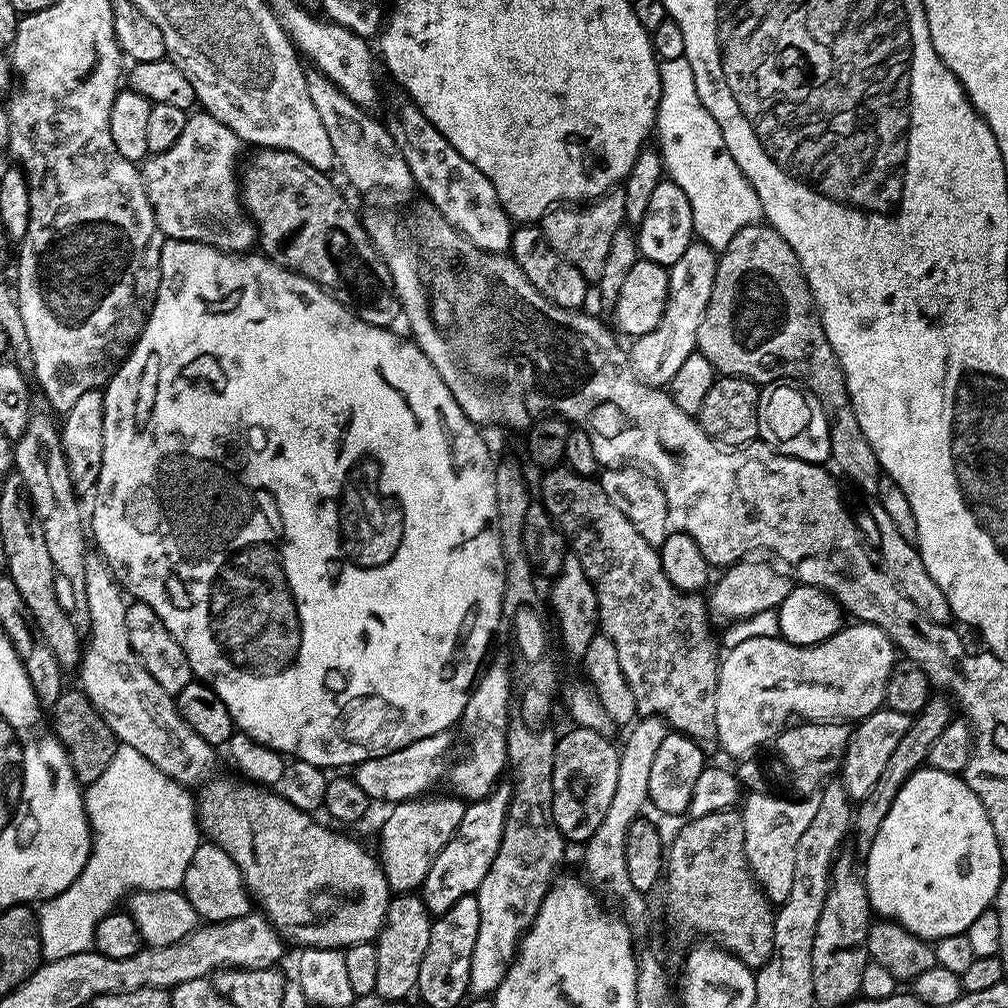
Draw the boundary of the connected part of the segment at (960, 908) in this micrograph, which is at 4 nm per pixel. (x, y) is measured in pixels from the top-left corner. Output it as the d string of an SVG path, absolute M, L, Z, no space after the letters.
M927 766L916 769L914 774L910 774L910 778L906 778L902 790L898 790L898 798L894 798L894 806L890 806L890 814L886 814L882 826L878 826L878 834L874 838L865 860L868 861L862 864L862 875L873 913L885 920L895 920L897 924L910 930L910 934L929 942L965 935L970 922L974 922L974 918L978 918L978 914L989 911L993 907L1000 879L1006 874L1006 862L1000 856L1000 847L998 846L998 838L994 834L994 826L990 822L988 812L982 806L978 794L974 794L974 790L970 790L970 786L957 773L934 770Z

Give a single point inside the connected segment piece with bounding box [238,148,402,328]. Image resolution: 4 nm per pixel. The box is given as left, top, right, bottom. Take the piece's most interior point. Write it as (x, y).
(304, 223)

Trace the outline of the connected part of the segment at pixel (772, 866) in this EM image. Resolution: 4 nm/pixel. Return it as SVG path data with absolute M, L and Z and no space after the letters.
M752 794L743 801L744 849L757 886L773 905L779 906L784 903L786 894L790 894L794 882L794 850L798 850L802 833L808 829L818 810L818 799L783 800L780 796L768 795Z

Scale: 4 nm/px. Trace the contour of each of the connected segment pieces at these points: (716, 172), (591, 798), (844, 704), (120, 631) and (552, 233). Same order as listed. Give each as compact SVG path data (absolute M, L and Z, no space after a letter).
M684 56L669 61L660 60L660 101L656 111L655 139L660 139L658 151L664 160L667 179L672 180L690 198L690 210L694 214L693 233L699 243L709 244L711 248L722 250L730 246L734 236L746 226L757 223L761 219L760 199L750 186L750 182L742 174L738 162L730 154L726 146L726 138L722 138L722 130L718 122L714 122L714 114L702 106L702 98L698 98L698 86L694 86L694 70L690 70L690 62Z
M573 727L571 731L565 736L561 735L556 742L552 775L554 782L552 813L565 841L587 842L594 834L594 830L602 826L606 810L610 810L610 802L614 799L614 786L618 786L620 754L607 736L578 727Z
M852 622L852 625L841 627L839 632L835 632L830 638L826 638L817 644L810 646L798 646L779 636L770 638L746 638L746 642L738 642L738 646L727 649L723 653L720 662L720 671L717 672L718 690L716 691L716 705L718 706L718 739L720 747L726 753L736 756L735 758L748 758L753 755L755 748L760 748L764 743L775 741L776 737L784 731L786 725L793 718L799 718L804 722L859 722L865 720L870 714L874 714L879 708L885 707L884 695L886 694L886 684L890 678L890 672L898 659L898 649L888 635L878 626L865 624L863 622Z
M88 550L84 558L86 574L83 591L88 603L88 632L86 628L86 643L78 669L79 687L120 744L138 750L142 758L154 762L158 770L179 784L203 785L216 764L217 749L190 730L176 709L174 697L162 690L162 686L158 686L158 682L154 682L154 678L150 678L140 665L126 634L126 596L104 563L104 557L95 550Z
M617 186L605 196L585 203L583 206L556 206L544 213L538 227L544 231L546 242L572 264L573 269L583 276L585 281L598 282L602 270L606 267L606 258L610 254L610 241L614 239L614 230L625 223L626 198L623 187Z

